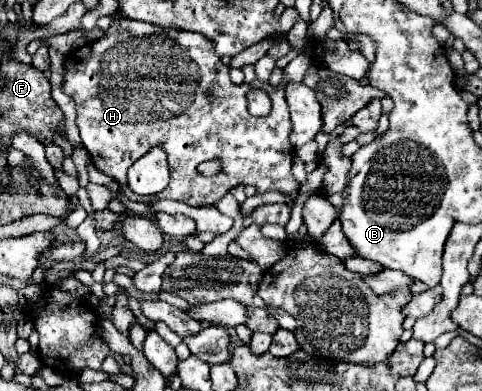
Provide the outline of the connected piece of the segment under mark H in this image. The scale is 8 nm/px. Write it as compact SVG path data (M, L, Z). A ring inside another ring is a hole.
M128 18L120 20L122 24L112 24L100 40L86 42L82 48L72 50L64 62L64 82L62 92L76 102L76 124L82 136L82 144L90 154L92 164L106 176L114 178L122 192L130 200L152 202L156 200L178 200L190 206L212 206L220 200L228 190L238 184L256 186L258 194L268 190L278 190L296 196L300 184L292 176L292 160L294 146L288 136L292 132L292 120L286 106L286 86L290 82L302 82L306 70L312 64L312 58L306 52L300 52L286 68L284 80L278 86L270 82L254 80L256 88L262 88L272 98L272 112L268 118L254 118L246 108L246 94L252 90L250 84L232 84L230 68L220 62L214 52L214 44L196 32L158 28L146 22L134 22ZM160 146L168 156L170 166L170 184L152 196L138 196L126 184L128 168L142 158L150 148ZM204 160L220 160L220 172L216 176L202 176L196 166Z

